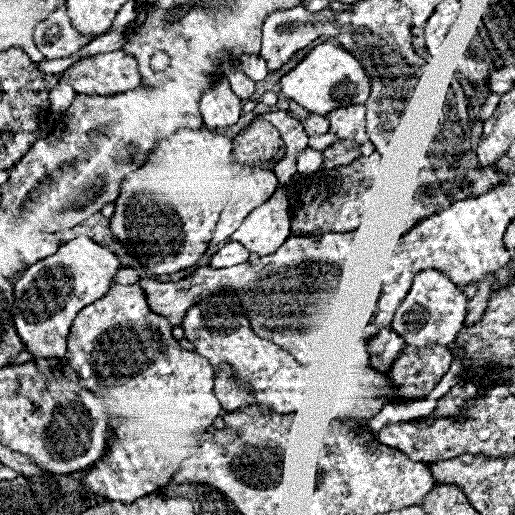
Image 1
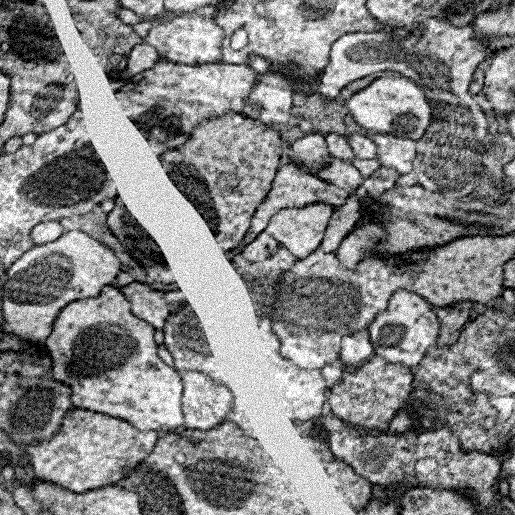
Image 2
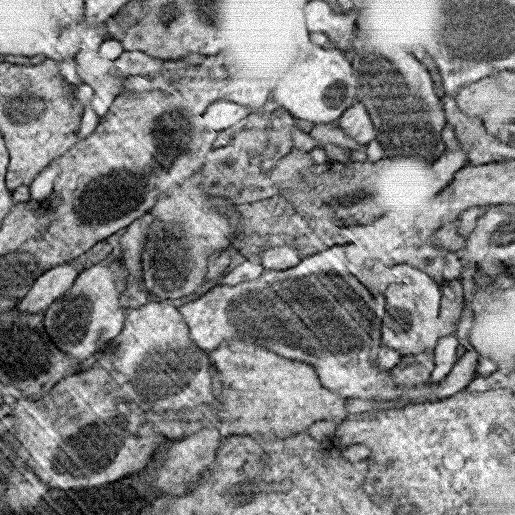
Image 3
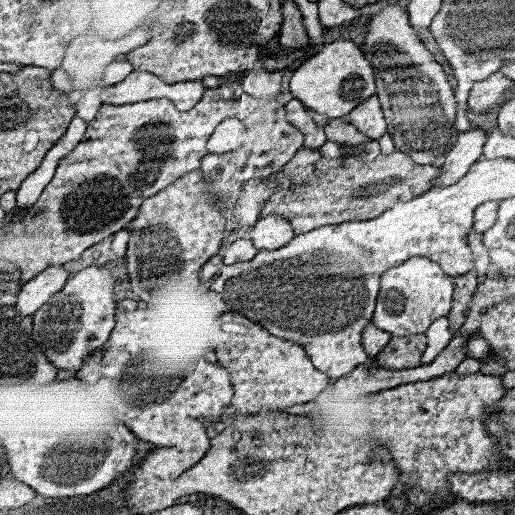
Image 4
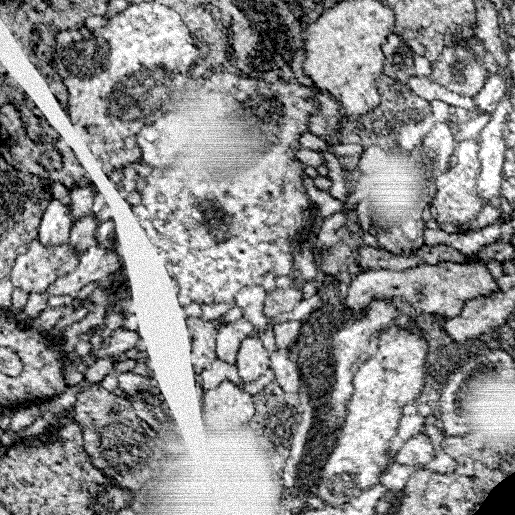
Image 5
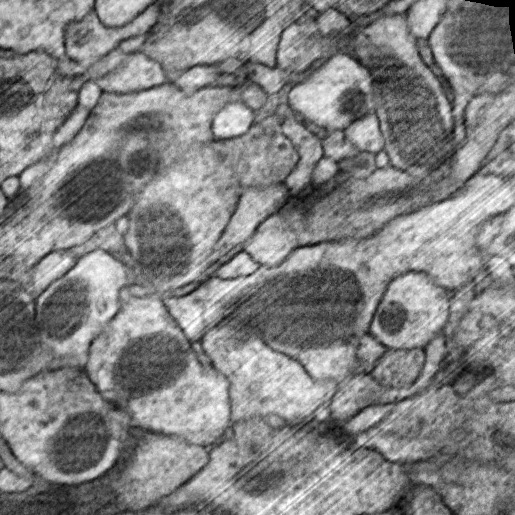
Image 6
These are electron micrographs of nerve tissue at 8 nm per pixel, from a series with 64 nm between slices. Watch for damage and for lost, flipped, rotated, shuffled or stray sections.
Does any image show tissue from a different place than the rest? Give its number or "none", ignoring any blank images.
5

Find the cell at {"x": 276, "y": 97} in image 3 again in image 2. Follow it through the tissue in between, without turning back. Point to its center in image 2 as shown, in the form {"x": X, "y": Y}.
{"x": 392, "y": 105}

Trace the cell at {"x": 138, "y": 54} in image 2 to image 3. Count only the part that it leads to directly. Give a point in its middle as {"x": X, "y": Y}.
{"x": 100, "y": 64}

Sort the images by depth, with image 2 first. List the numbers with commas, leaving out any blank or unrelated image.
2, 1, 6, 4, 3

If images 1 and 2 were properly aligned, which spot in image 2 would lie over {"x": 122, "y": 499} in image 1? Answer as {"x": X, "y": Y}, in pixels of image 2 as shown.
{"x": 69, "y": 485}

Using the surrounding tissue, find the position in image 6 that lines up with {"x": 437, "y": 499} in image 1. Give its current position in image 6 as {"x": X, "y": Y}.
{"x": 413, "y": 500}

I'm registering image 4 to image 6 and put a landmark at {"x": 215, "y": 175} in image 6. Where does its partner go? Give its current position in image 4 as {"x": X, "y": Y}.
{"x": 213, "y": 189}

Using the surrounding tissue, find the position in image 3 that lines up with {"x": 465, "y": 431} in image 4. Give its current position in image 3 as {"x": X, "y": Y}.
{"x": 474, "y": 452}

